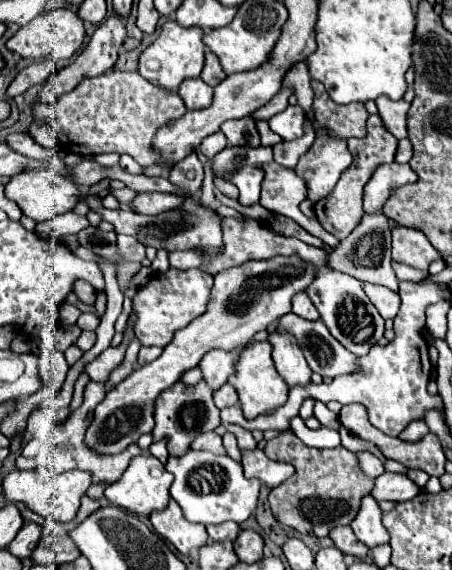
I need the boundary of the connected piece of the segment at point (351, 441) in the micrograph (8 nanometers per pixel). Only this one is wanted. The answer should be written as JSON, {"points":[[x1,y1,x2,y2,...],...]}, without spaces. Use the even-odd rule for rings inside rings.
{"points":[[341,426,338,431,341,437,341,445,346,447,349,451,352,451,353,453,358,451,370,451,384,463,387,461,382,453,371,442,361,440,358,436,349,432,344,426]]}

